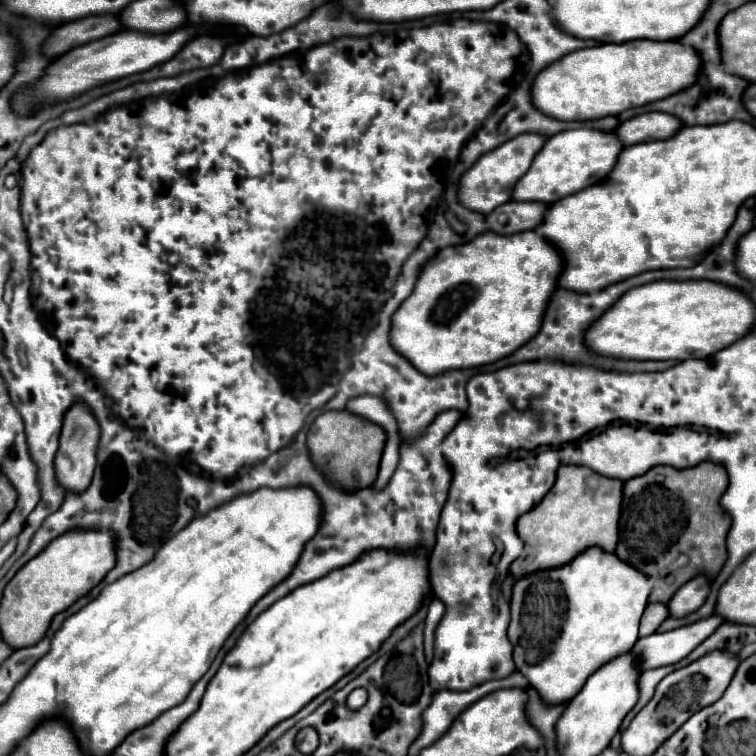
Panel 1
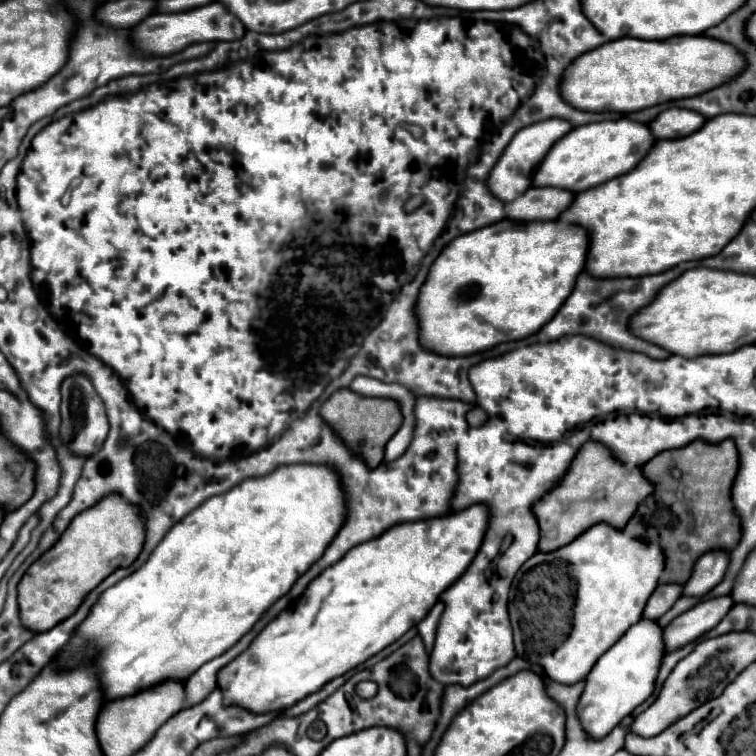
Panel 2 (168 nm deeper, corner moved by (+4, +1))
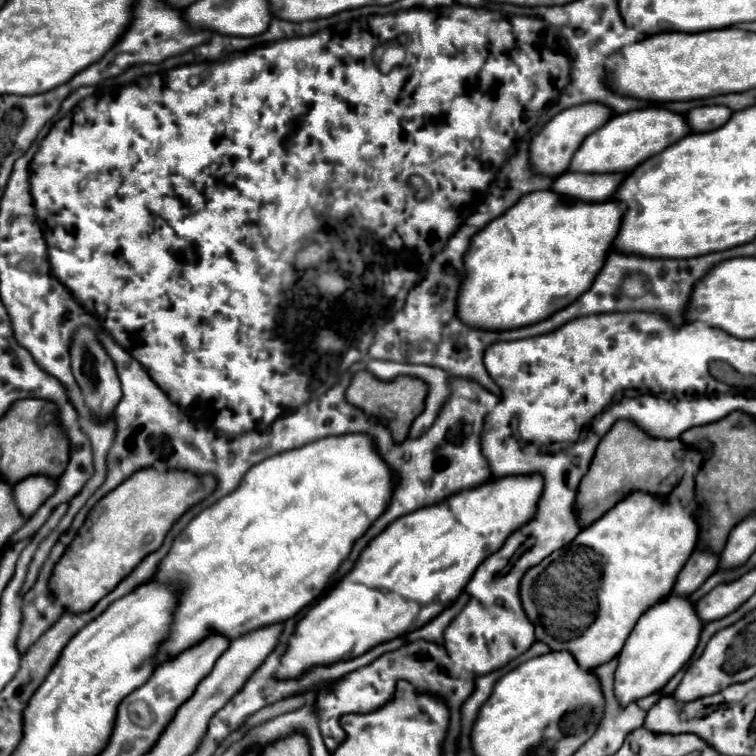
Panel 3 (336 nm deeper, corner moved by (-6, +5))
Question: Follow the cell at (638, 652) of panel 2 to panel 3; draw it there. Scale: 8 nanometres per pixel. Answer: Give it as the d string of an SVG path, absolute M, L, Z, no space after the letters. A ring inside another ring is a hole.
M668 595L652 605L640 617L620 653L620 665L616 669L616 697L620 697L620 703L628 705L628 701L660 691L694 655L702 629L704 623L698 617L696 603L688 595Z

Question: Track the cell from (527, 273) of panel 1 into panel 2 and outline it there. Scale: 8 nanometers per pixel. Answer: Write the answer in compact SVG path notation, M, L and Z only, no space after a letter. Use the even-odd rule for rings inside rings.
M498 221L456 237L434 259L418 293L414 309L420 345L434 355L466 357L538 333L570 295L574 277L582 271L582 261L586 261L586 231L578 225L558 225L558 221Z

